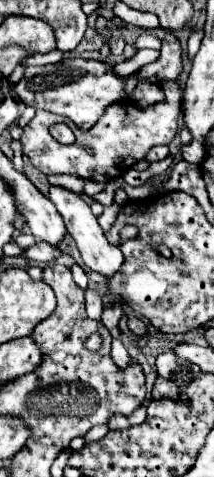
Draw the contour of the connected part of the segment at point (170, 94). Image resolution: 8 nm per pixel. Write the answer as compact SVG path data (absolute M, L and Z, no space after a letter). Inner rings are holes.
M169 86L165 90L165 102L153 104L147 110L135 110L133 104L121 104L123 110L107 110L93 128L87 132L81 132L73 122L67 122L67 126L75 134L73 144L61 144L49 134L49 126L57 122L65 122L61 116L53 116L51 112L37 110L35 118L23 128L21 144L23 154L31 158L33 166L37 166L45 174L75 174L85 180L93 182L111 182L119 174L123 174L133 164L141 162L147 152L157 144L169 144L179 128L179 104L181 94L179 86ZM85 148L91 148L93 154L87 154Z

